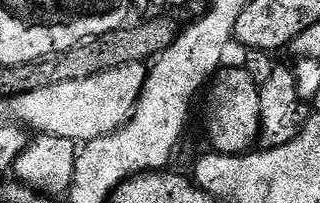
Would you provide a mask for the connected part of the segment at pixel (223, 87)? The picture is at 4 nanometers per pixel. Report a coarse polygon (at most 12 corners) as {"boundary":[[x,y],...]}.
{"boundary":[[224,65],[207,90],[215,152],[241,156],[261,133],[260,90]]}

